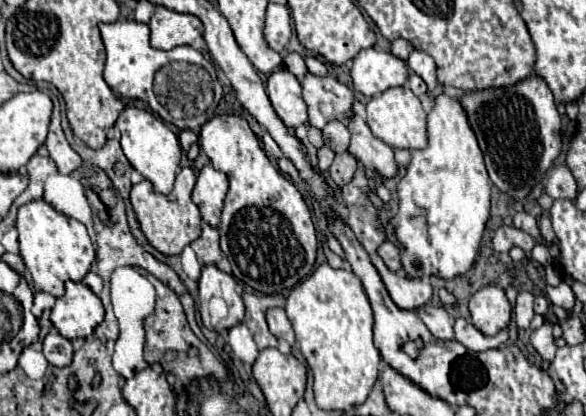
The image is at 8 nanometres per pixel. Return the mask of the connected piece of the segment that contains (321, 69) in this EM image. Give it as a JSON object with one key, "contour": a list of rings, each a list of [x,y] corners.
{"contour":[[[307,55],[307,57],[305,57],[305,65],[307,65],[309,73],[313,73],[313,75],[317,75],[317,77],[329,77],[329,75],[331,75],[329,69],[327,69],[327,65],[325,65],[323,61],[319,61],[317,57],[313,57],[313,55]]]}

